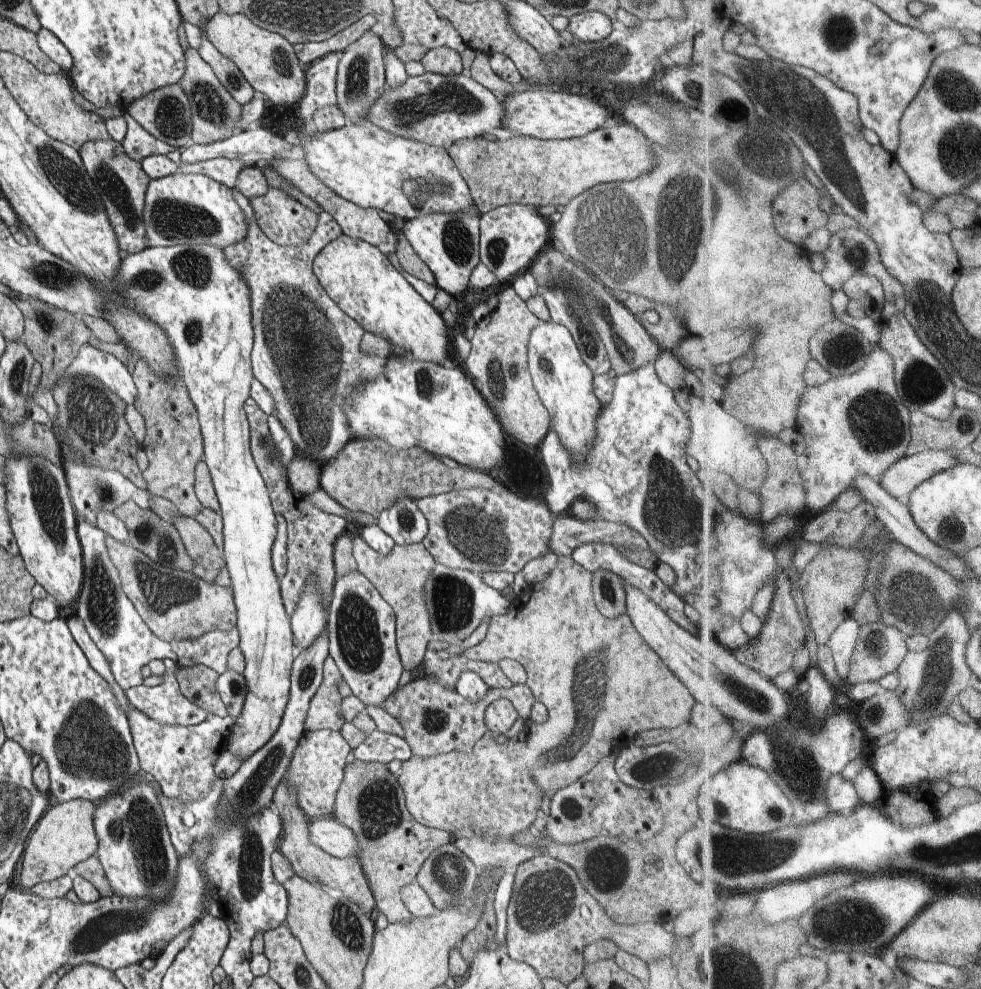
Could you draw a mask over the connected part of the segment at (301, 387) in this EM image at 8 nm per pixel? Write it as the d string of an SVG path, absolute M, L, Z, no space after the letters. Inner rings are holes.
M235 188L233 195L247 220L247 235L239 243L226 247L225 259L236 269L248 285L251 294L251 323L253 326L253 349L251 365L253 376L267 388L276 403L275 414L284 428L291 434L297 452L321 463L333 459L337 452L352 439L347 414L343 409L345 400L356 387L364 382L375 381L384 372L387 361L382 358L364 356L360 343L365 330L333 301L321 287L313 273L315 256L334 239L343 234L336 219L326 211L319 219L310 240L302 246L283 247L272 242L260 230L250 199Z

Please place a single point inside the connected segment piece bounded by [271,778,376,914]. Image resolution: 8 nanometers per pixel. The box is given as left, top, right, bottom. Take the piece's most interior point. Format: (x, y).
(310, 862)

